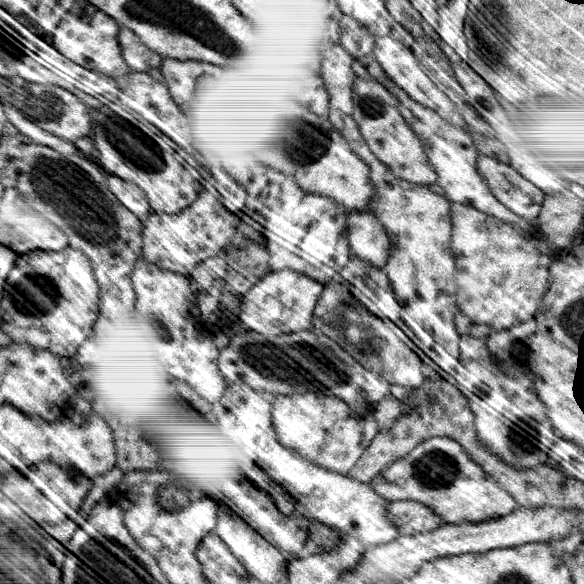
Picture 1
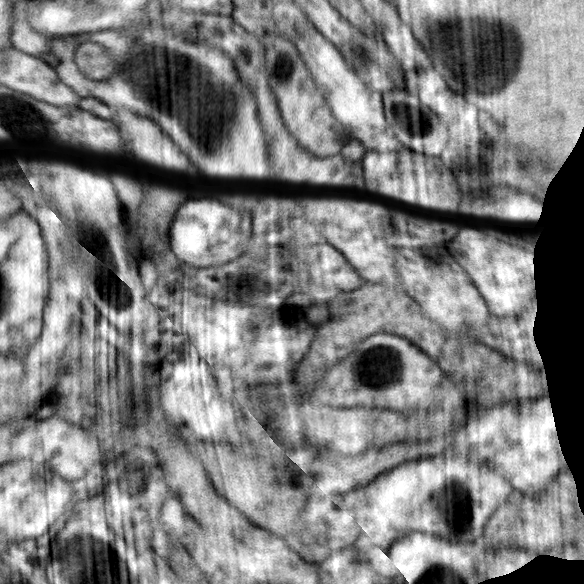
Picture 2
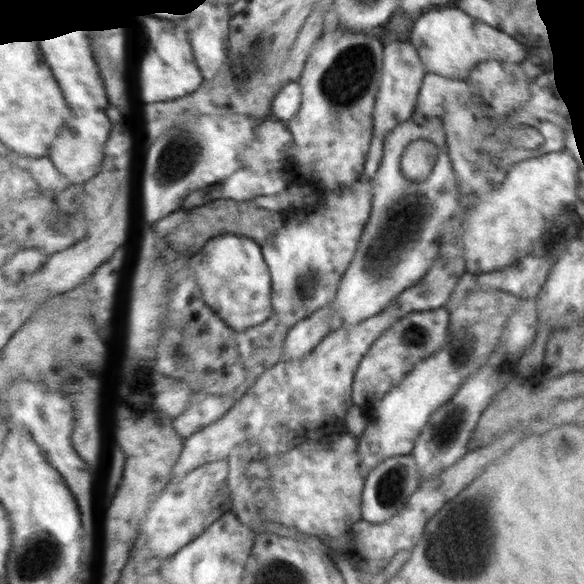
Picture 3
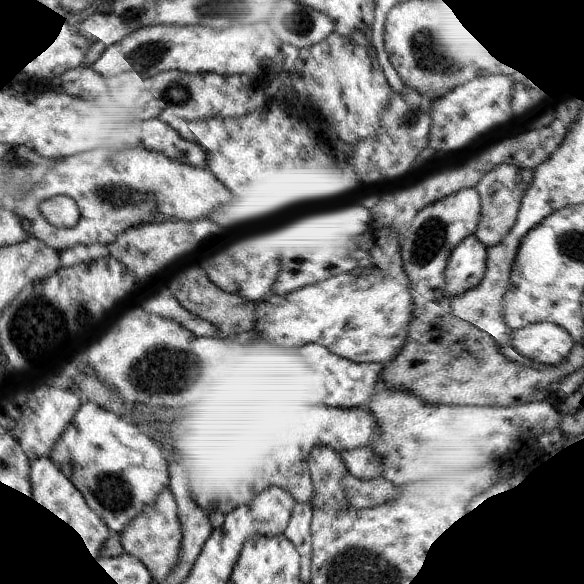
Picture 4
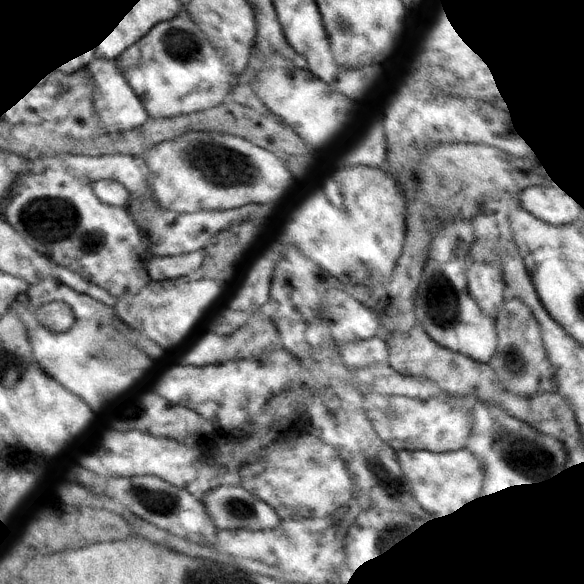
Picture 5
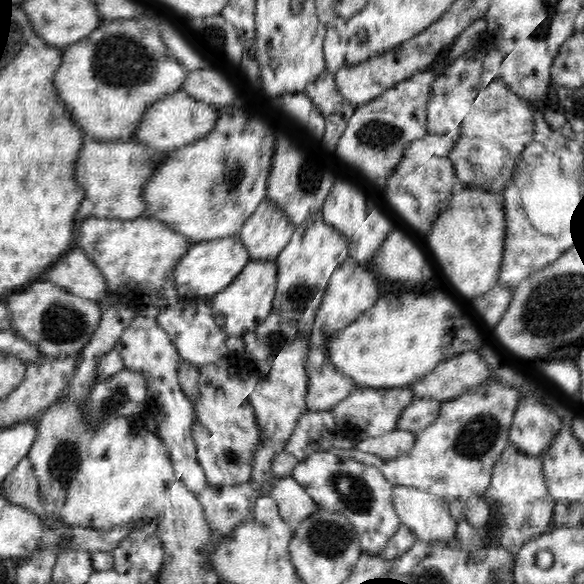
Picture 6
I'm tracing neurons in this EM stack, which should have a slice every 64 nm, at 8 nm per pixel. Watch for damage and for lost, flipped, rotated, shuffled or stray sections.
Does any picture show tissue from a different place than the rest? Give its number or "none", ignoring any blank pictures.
6

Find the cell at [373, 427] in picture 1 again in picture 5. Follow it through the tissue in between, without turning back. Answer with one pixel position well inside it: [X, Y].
[349, 227]

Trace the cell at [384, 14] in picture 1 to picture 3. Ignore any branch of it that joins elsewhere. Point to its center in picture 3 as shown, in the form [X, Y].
[574, 284]

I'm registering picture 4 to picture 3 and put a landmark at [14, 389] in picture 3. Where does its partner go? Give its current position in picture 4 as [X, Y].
[519, 367]

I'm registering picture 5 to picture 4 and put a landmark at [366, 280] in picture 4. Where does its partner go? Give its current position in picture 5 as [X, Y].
[357, 270]

